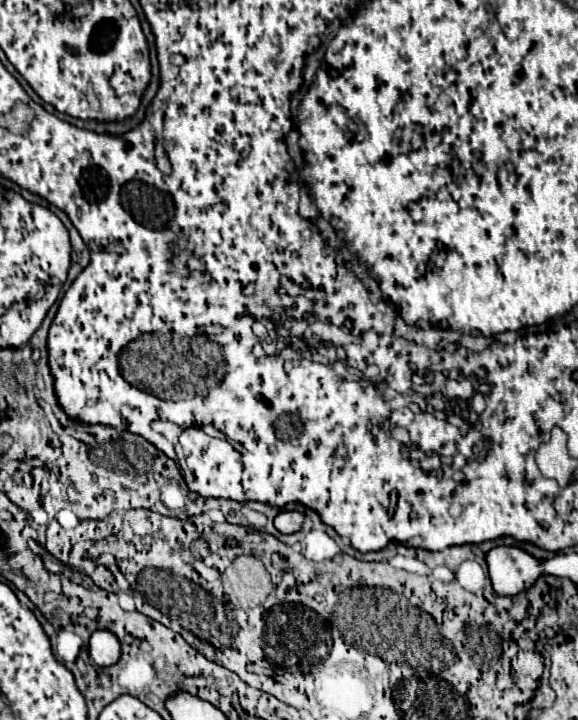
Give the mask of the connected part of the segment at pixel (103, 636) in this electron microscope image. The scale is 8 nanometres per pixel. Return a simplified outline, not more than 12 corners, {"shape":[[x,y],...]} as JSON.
{"shape":[[111,630],[91,634],[89,658],[97,668],[119,662],[121,646]]}

